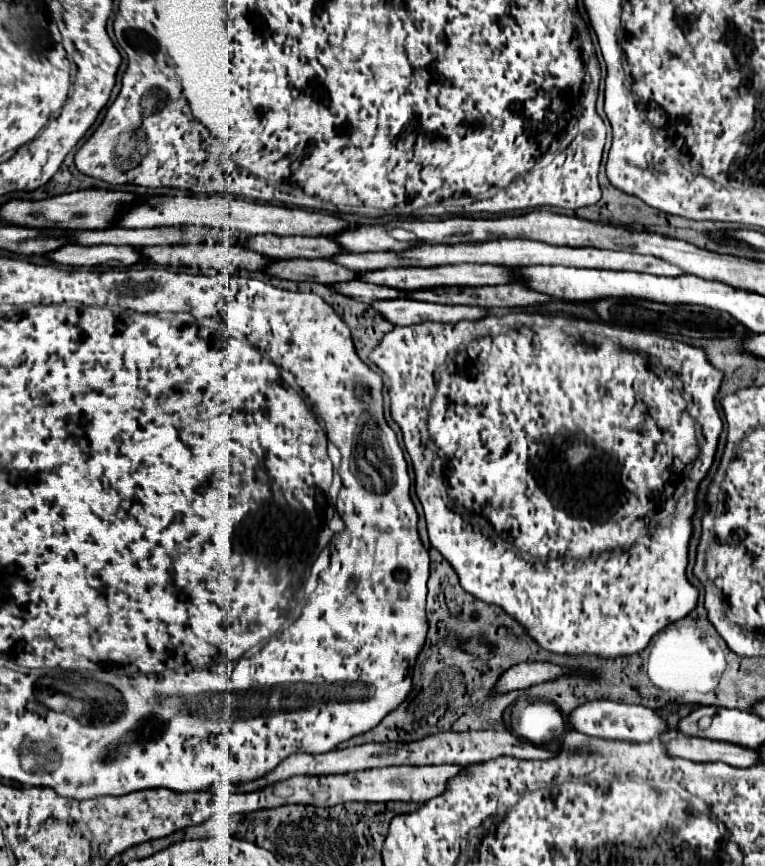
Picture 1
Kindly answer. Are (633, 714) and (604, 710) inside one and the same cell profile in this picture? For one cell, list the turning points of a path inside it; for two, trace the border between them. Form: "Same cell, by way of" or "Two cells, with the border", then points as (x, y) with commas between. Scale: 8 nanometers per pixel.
Same cell, by way of (619, 711)

